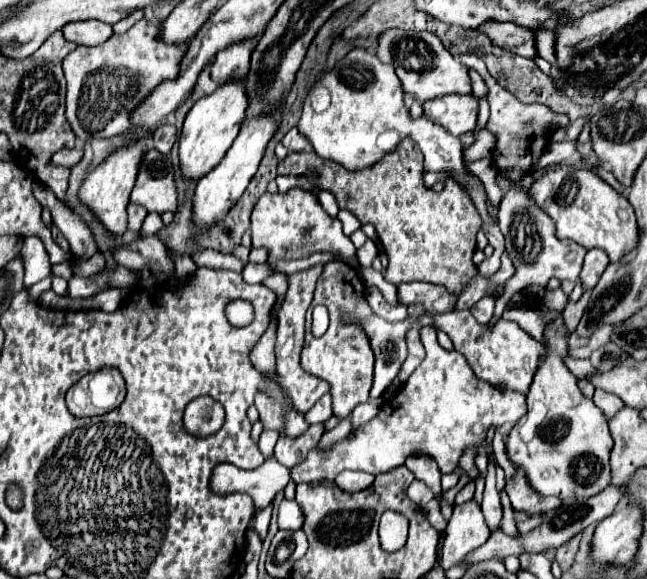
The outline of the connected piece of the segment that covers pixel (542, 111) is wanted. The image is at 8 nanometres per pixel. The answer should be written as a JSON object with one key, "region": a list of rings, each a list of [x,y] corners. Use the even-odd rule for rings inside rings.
{"region":[[[463,54],[461,62],[465,66],[471,66],[473,70],[477,70],[481,74],[481,78],[485,80],[485,84],[489,86],[489,94],[487,94],[487,102],[491,106],[491,116],[489,116],[489,124],[487,130],[491,130],[497,138],[497,148],[493,154],[495,166],[497,168],[511,168],[511,166],[519,166],[523,172],[533,172],[537,166],[537,160],[541,158],[541,152],[545,148],[545,144],[549,142],[549,136],[553,130],[557,128],[567,128],[569,126],[569,118],[565,114],[553,114],[549,108],[545,106],[525,106],[521,102],[517,102],[517,98],[513,98],[513,94],[507,94],[505,88],[497,86],[497,82],[491,78],[491,74],[485,68],[485,62],[475,56],[475,54]],[[535,132],[541,132],[537,138],[533,136]]]}

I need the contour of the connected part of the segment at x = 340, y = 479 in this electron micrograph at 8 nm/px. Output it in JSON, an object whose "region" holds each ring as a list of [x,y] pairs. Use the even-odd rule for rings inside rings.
{"region":[[[341,472],[337,476],[337,486],[345,492],[359,492],[365,490],[373,484],[375,476],[367,474],[367,472]]]}

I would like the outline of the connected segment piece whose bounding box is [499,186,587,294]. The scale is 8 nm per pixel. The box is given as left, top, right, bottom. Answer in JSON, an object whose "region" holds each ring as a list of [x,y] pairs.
{"region":[[[511,186],[505,192],[499,204],[499,228],[501,228],[501,234],[505,236],[507,254],[517,268],[515,276],[507,282],[509,294],[513,294],[513,290],[529,288],[531,282],[535,282],[535,286],[545,288],[549,278],[553,276],[559,280],[577,282],[583,256],[587,254],[587,250],[583,246],[577,246],[575,242],[555,238],[555,222],[535,204],[527,188]]]}

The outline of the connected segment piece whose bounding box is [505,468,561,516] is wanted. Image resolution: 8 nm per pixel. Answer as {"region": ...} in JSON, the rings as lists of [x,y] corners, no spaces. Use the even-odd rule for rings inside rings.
{"region":[[[517,468],[513,478],[505,478],[505,492],[509,494],[515,510],[531,514],[531,516],[543,514],[545,510],[553,510],[553,508],[561,506],[559,498],[551,498],[551,496],[547,498],[547,496],[537,494],[531,488],[531,484],[529,484],[529,480],[521,468]]]}

